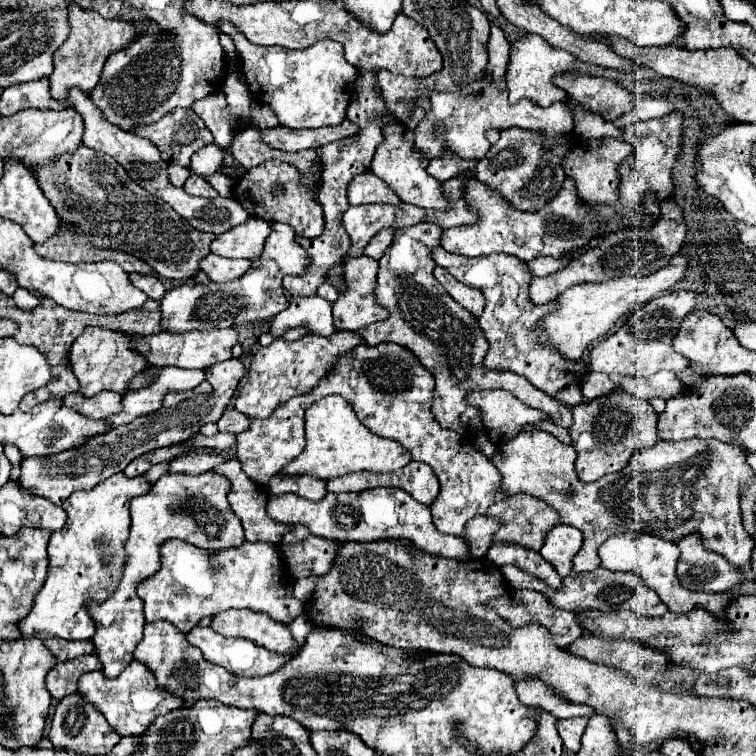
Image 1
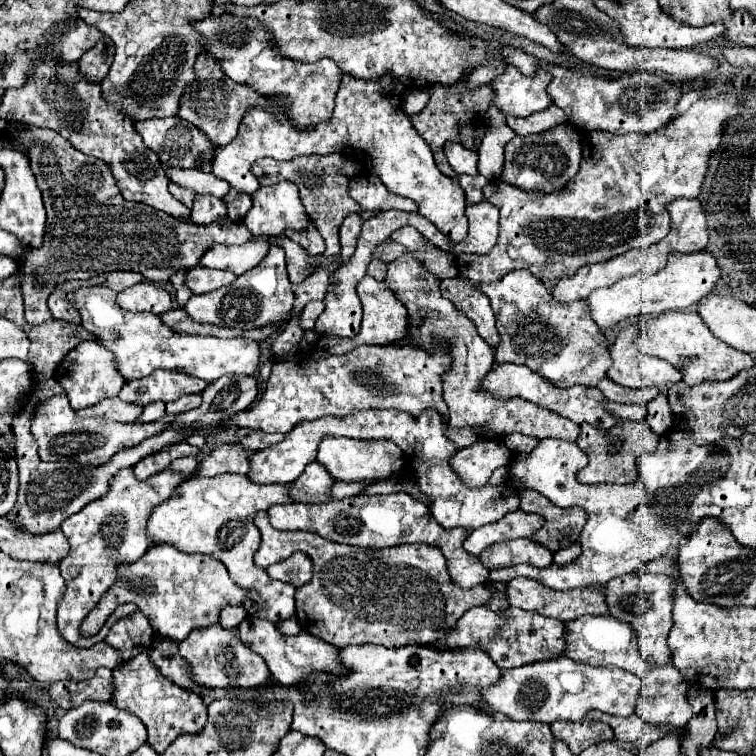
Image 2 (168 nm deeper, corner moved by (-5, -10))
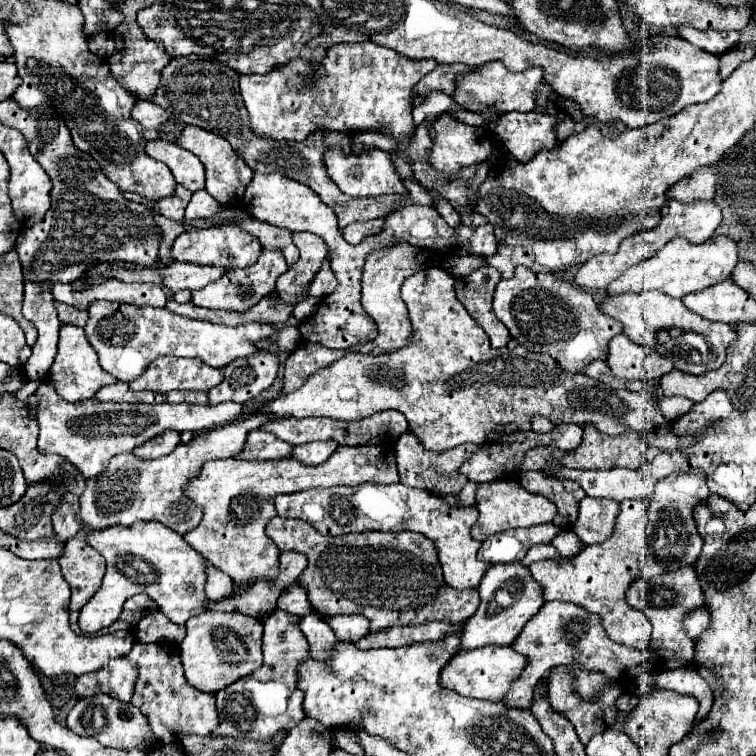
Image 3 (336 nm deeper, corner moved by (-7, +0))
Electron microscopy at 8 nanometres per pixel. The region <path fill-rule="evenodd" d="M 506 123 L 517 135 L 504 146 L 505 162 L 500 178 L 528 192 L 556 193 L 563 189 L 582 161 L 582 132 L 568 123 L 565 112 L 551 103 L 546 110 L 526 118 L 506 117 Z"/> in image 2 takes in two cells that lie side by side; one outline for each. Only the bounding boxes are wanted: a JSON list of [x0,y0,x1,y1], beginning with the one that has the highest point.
[[506,103,568,136],[501,123,582,193]]

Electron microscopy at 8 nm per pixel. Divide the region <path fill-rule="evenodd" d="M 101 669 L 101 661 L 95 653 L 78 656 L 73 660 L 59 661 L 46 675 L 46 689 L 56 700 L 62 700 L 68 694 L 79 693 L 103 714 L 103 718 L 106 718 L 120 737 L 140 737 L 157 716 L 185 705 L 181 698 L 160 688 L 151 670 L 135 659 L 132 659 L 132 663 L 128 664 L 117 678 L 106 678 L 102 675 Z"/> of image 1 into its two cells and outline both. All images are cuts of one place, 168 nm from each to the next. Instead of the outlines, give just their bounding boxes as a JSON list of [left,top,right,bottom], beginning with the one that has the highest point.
[[46,653,101,700],[77,659,185,737]]

